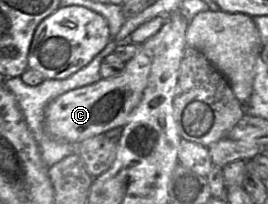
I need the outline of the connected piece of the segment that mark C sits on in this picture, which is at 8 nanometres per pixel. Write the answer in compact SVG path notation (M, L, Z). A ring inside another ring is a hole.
M165 22L161 29L147 40L140 52L129 62L117 76L81 88L70 90L55 100L46 108L44 128L53 138L78 145L85 139L104 134L105 132L123 128L132 111L142 99L147 86L152 62L162 49L162 40L170 30L170 23Z

